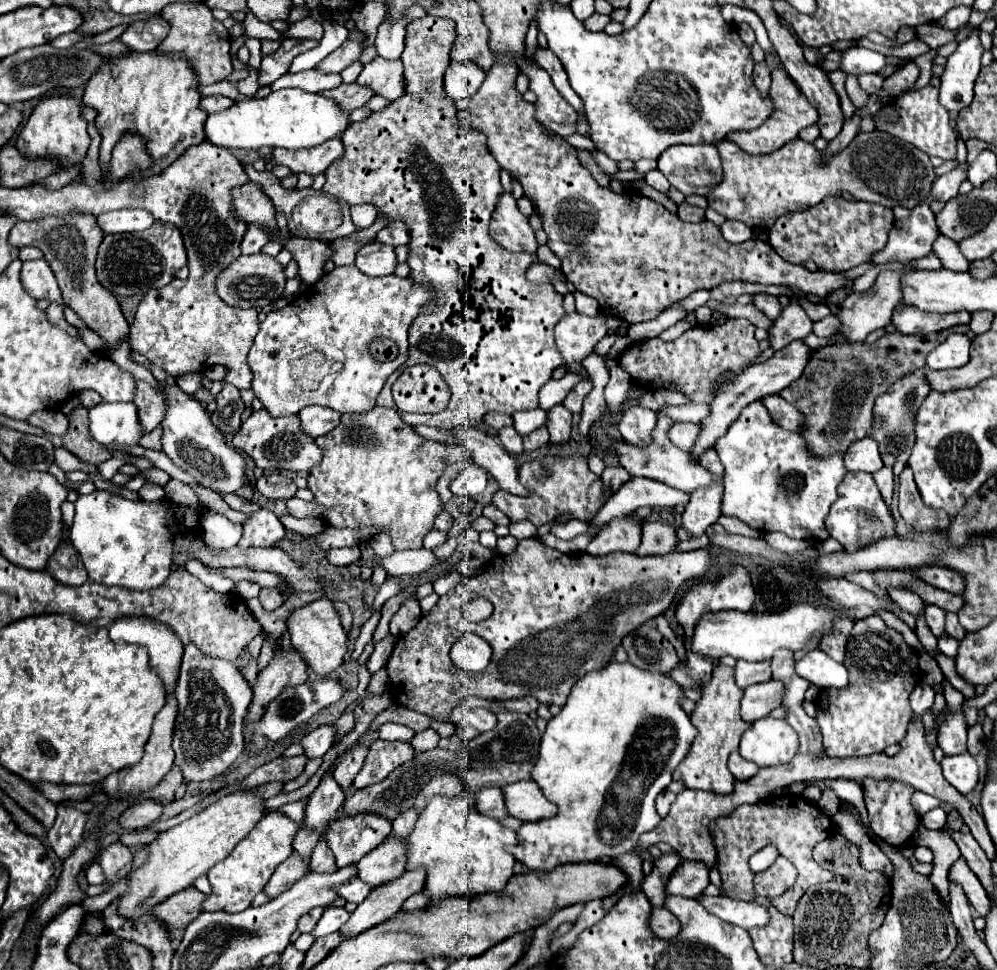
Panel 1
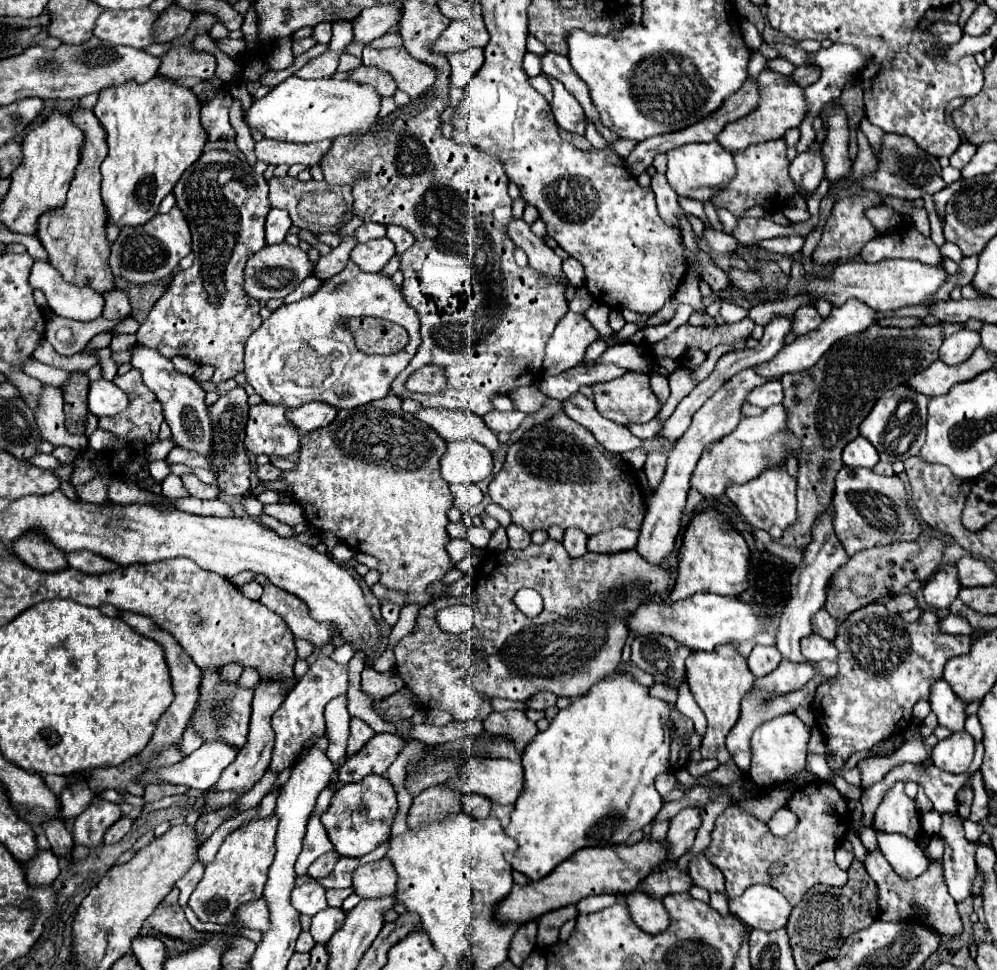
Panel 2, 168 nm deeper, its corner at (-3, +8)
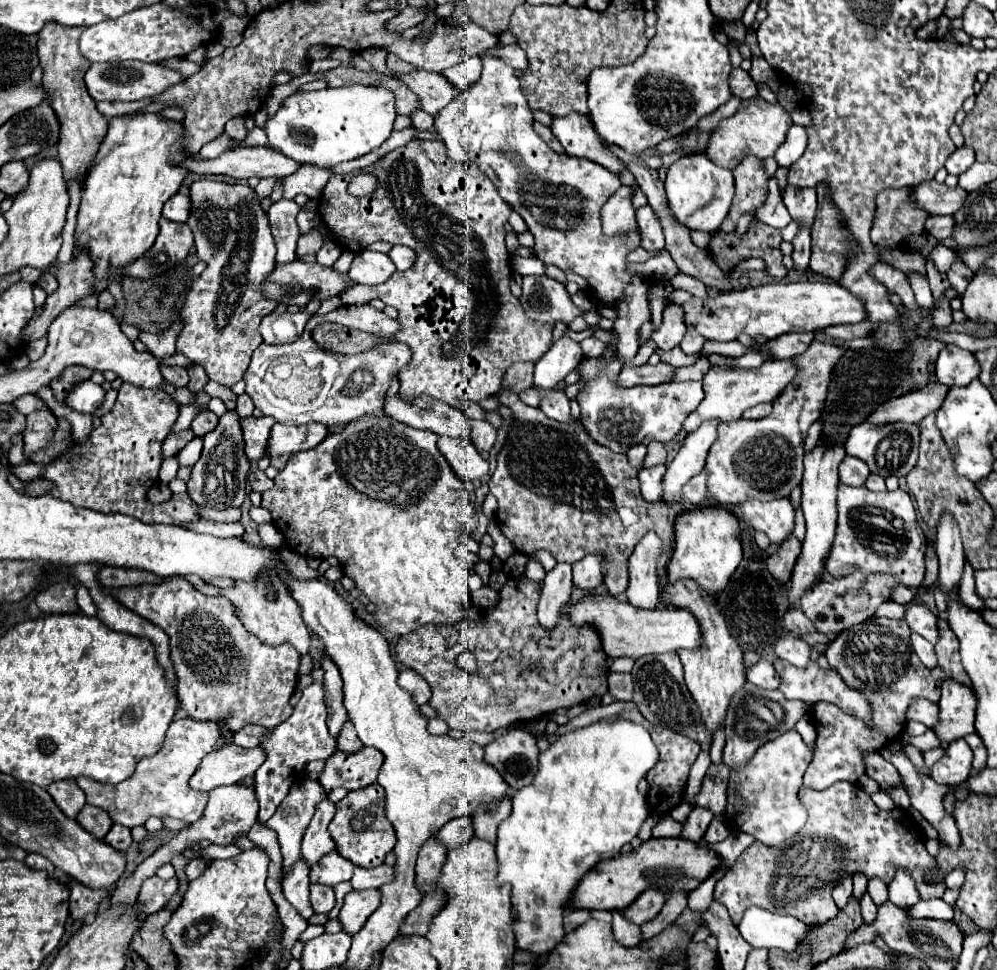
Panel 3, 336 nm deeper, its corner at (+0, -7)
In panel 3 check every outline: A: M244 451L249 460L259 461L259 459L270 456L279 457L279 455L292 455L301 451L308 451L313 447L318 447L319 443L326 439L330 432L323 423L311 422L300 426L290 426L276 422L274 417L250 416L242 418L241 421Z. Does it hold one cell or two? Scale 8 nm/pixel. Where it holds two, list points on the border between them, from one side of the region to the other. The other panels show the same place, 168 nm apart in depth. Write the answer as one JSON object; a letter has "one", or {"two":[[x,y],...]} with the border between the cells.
{"A":{"two":[[275,421],[270,428],[266,441],[265,451],[268,455]]}}

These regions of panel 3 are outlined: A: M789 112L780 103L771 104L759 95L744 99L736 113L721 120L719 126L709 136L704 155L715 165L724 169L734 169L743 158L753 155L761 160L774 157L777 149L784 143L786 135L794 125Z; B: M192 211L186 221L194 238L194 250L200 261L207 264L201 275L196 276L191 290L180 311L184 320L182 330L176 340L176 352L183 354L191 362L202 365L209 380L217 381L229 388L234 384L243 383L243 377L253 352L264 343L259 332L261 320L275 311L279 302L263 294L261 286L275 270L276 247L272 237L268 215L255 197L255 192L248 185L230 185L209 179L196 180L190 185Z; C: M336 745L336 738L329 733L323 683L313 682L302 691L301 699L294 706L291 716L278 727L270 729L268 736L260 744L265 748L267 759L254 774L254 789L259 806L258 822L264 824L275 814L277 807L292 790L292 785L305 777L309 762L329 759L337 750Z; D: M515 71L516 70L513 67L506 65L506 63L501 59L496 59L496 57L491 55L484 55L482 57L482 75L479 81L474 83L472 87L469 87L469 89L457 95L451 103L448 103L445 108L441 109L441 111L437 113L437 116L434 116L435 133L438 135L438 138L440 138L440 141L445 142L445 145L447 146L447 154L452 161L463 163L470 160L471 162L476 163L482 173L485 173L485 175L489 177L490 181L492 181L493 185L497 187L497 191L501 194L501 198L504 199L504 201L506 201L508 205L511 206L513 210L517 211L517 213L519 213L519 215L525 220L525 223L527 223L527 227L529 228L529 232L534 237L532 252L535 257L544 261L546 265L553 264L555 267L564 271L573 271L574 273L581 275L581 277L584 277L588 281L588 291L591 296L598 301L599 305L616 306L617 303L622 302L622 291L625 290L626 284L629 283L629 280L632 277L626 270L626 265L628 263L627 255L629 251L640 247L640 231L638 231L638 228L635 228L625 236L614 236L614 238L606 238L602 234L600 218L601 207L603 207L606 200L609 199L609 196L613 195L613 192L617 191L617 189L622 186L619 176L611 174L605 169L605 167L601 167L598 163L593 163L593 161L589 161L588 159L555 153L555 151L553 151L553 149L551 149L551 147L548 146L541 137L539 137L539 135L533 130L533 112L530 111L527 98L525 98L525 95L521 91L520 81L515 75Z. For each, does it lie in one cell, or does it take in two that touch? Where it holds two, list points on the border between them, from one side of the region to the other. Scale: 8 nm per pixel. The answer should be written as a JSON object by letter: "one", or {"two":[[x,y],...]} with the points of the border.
{"A":"one","B":"one","C":"one","D":"one"}

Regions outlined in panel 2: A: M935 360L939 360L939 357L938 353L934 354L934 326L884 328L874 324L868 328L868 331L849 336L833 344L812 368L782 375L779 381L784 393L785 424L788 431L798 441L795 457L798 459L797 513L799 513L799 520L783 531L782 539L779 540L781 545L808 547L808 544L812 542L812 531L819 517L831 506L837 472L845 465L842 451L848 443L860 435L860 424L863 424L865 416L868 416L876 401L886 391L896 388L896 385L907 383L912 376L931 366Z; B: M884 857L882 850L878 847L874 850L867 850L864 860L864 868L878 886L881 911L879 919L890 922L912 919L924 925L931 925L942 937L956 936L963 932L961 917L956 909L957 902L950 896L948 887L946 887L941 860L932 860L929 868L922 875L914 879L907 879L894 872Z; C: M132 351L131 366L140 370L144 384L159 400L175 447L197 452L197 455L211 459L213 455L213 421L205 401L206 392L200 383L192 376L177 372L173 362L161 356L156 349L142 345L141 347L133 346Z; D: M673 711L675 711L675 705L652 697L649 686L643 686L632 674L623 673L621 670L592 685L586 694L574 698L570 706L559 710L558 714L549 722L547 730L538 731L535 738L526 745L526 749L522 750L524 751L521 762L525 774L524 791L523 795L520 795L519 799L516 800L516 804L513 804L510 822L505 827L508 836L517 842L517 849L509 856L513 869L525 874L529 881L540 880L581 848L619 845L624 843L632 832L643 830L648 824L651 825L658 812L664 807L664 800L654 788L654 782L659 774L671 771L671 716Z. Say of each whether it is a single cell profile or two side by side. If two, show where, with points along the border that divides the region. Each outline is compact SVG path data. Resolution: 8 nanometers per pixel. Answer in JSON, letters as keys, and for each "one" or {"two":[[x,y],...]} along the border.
{"A":"one","B":"one","C":"one","D":"one"}

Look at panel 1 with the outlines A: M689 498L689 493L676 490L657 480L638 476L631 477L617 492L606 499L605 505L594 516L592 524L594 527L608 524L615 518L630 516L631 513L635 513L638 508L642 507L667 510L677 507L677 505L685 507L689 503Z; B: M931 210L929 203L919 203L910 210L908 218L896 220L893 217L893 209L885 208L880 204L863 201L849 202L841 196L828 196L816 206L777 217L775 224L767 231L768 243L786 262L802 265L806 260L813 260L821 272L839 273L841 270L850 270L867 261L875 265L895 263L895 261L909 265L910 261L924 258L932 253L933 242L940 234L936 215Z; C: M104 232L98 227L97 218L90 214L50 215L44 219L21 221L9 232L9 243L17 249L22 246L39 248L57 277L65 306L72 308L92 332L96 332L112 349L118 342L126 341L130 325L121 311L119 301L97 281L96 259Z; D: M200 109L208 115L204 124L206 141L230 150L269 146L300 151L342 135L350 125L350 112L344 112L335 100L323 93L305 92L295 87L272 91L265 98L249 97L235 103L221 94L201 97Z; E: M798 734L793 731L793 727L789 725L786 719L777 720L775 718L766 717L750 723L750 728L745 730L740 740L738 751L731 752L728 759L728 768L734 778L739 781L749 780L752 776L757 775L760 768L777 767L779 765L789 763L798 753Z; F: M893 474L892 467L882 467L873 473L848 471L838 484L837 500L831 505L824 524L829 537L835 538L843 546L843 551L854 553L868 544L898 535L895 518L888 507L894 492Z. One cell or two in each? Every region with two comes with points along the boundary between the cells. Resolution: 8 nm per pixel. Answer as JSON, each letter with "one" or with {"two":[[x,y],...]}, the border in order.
{"A":"one","B":{"two":[[895,219],[888,231],[886,242],[871,256],[870,260]]},"C":"one","D":{"two":[[232,102],[228,107],[208,115]]},"E":{"two":[[738,750],[741,755],[753,761],[759,768]]},"F":{"two":[[872,473],[874,482],[888,505]]}}

